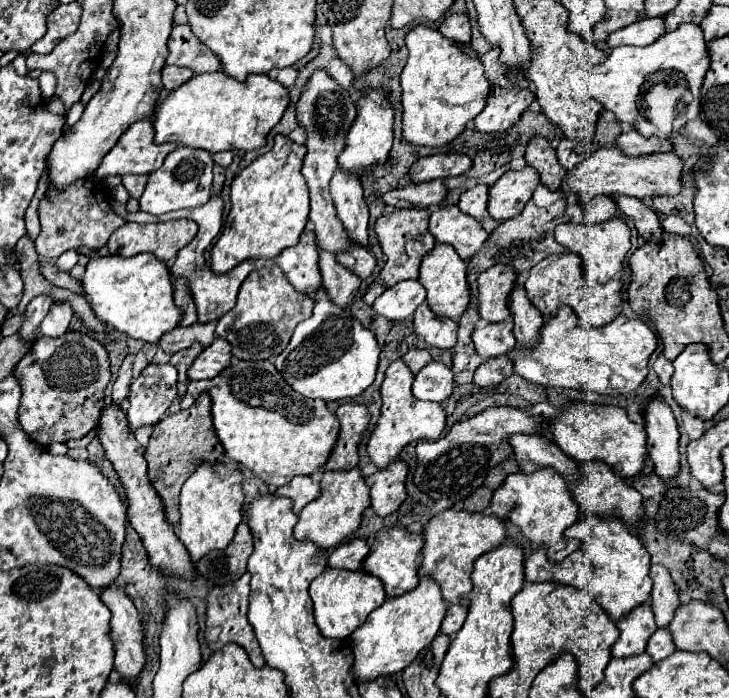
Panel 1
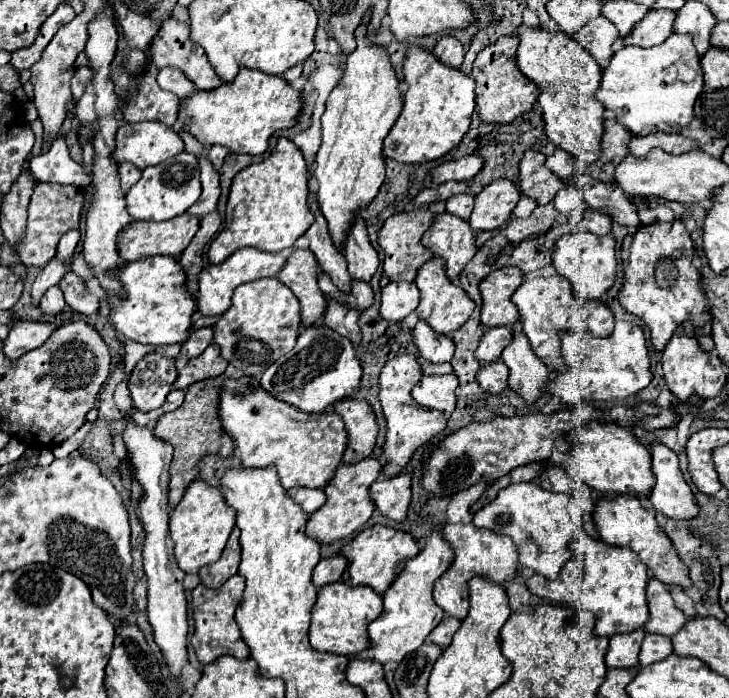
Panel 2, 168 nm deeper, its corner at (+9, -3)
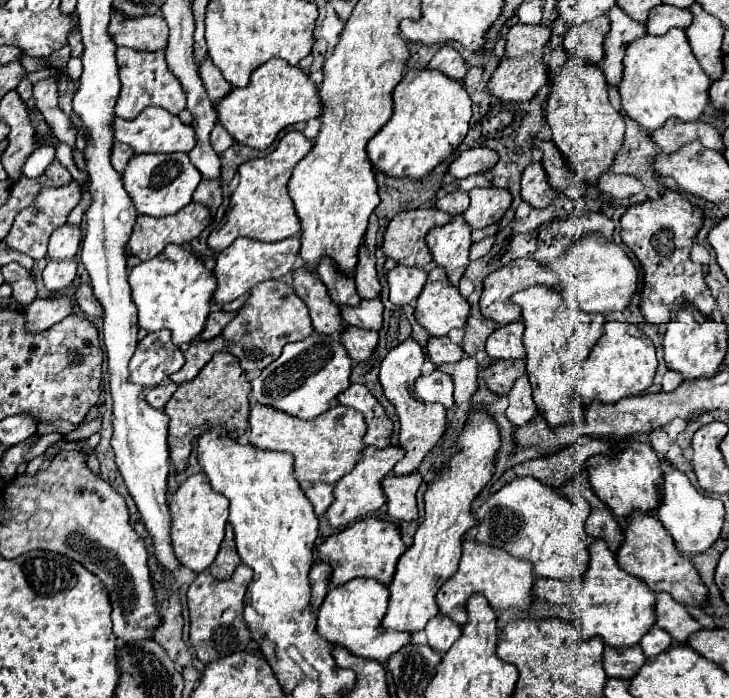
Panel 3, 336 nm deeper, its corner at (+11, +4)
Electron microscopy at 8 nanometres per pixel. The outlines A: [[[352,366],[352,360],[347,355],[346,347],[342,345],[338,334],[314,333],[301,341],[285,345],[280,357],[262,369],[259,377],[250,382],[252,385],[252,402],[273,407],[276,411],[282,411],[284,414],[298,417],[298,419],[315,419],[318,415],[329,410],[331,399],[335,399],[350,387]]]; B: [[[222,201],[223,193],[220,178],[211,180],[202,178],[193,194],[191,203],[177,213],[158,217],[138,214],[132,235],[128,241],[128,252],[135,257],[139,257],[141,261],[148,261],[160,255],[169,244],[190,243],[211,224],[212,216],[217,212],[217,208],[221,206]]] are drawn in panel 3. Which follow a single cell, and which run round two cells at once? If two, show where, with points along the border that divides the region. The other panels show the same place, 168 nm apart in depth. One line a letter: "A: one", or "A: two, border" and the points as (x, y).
A: one
B: two, border (192, 200), (202, 202), (212, 214)

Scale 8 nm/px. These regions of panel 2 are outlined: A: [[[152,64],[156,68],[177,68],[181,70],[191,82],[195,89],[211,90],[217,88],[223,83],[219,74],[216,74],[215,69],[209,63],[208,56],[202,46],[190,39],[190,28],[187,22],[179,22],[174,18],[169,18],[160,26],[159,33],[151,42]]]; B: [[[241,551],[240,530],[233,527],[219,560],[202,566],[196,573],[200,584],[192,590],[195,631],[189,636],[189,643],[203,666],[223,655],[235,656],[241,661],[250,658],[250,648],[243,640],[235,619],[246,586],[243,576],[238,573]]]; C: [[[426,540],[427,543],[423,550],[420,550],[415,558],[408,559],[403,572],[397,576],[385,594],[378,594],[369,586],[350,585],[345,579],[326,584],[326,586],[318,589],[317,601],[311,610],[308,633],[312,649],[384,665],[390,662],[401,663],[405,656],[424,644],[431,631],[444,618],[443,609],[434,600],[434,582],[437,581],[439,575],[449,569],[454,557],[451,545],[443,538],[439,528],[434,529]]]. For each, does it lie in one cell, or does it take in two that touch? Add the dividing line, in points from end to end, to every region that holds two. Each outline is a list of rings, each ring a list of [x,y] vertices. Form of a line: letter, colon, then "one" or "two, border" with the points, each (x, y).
A: one
B: two, border (237, 573), (231, 575), (216, 588), (210, 588), (200, 583)
C: two, border (382, 595), (382, 609), (378, 616), (367, 626), (367, 647), (358, 651), (353, 657)

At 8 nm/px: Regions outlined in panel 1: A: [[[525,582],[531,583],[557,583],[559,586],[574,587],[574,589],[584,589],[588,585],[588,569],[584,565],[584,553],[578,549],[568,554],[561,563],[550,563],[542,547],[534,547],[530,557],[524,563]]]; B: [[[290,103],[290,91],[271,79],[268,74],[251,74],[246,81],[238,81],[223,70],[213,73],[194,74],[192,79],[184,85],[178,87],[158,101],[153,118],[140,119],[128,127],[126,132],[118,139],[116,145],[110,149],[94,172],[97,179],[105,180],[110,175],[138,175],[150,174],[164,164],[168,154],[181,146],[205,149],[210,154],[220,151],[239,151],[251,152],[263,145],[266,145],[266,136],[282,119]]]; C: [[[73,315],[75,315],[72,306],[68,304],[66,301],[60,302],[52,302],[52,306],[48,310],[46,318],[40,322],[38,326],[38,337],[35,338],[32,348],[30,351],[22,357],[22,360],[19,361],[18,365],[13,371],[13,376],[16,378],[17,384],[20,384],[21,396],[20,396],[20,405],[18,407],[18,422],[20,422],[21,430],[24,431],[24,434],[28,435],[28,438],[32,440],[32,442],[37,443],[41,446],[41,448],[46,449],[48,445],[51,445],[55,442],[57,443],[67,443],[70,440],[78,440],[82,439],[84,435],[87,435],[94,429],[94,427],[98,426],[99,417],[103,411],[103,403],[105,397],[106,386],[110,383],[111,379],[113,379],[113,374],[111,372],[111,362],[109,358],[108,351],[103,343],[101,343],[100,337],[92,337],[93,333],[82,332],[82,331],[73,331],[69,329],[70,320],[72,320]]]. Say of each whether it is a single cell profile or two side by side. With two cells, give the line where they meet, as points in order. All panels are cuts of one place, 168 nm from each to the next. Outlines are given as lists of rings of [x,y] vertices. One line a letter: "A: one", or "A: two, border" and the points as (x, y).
A: one
B: two, border (153, 118), (153, 139), (159, 143), (174, 141), (179, 145)
C: two, border (69, 330), (55, 337), (38, 336)

